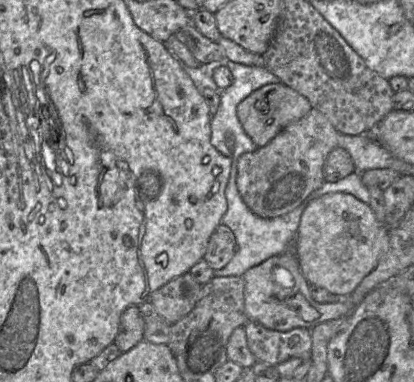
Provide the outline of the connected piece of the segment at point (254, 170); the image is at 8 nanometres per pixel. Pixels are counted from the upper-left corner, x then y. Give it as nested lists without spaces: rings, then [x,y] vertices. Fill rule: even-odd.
[[[312,108],[306,116],[282,129],[268,144],[239,157],[236,185],[243,202],[252,213],[266,219],[292,211],[325,182],[324,162],[337,145],[338,131],[325,115]]]

